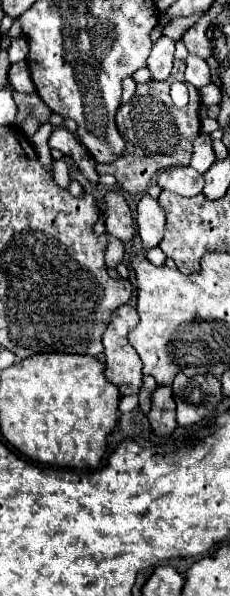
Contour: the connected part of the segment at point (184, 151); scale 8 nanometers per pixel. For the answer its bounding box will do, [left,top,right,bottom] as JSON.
[95,59,201,193]

